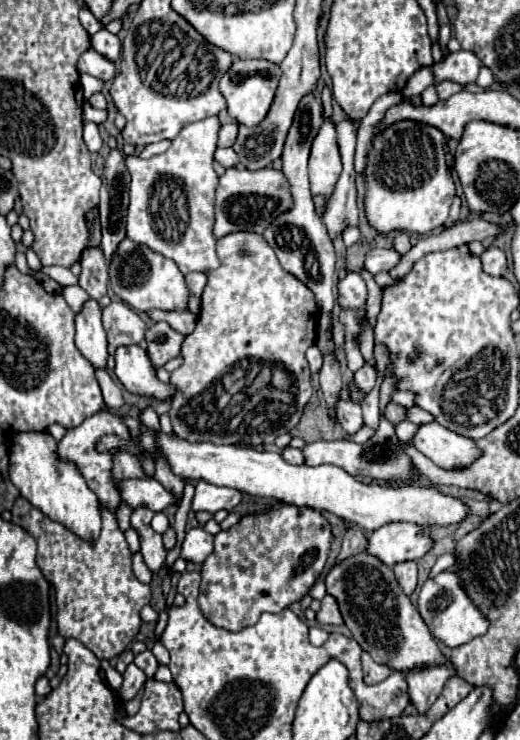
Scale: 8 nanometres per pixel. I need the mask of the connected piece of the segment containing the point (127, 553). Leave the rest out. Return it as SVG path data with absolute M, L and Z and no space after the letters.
M18 497L16 503L14 503L12 523L20 525L38 543L36 563L38 563L44 579L56 589L56 605L58 605L56 623L58 623L58 633L64 639L74 637L74 639L82 641L98 659L110 659L110 657L120 655L130 645L134 635L140 631L140 625L142 625L140 609L150 601L150 587L140 583L136 579L132 567L130 567L132 551L130 551L130 547L126 543L124 531L118 527L116 513L108 511L102 505L100 505L100 513L102 513L102 531L100 531L98 539L94 539L94 541L82 539L76 533L72 533L68 527L64 527L62 523L52 521L50 517L46 517L40 509L36 509L24 497Z

